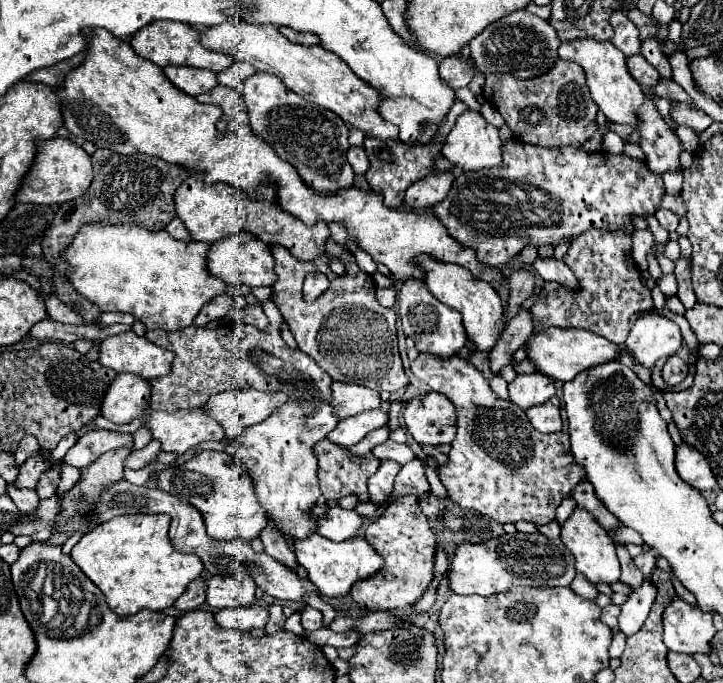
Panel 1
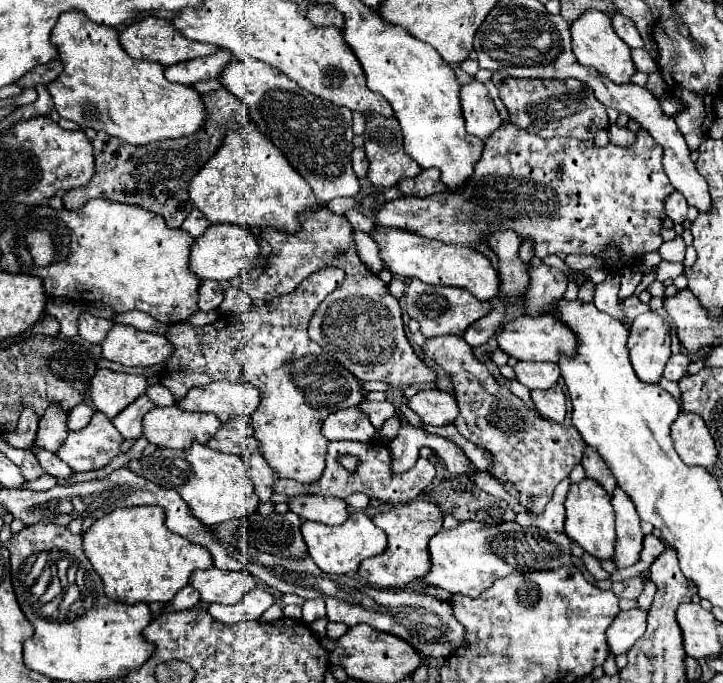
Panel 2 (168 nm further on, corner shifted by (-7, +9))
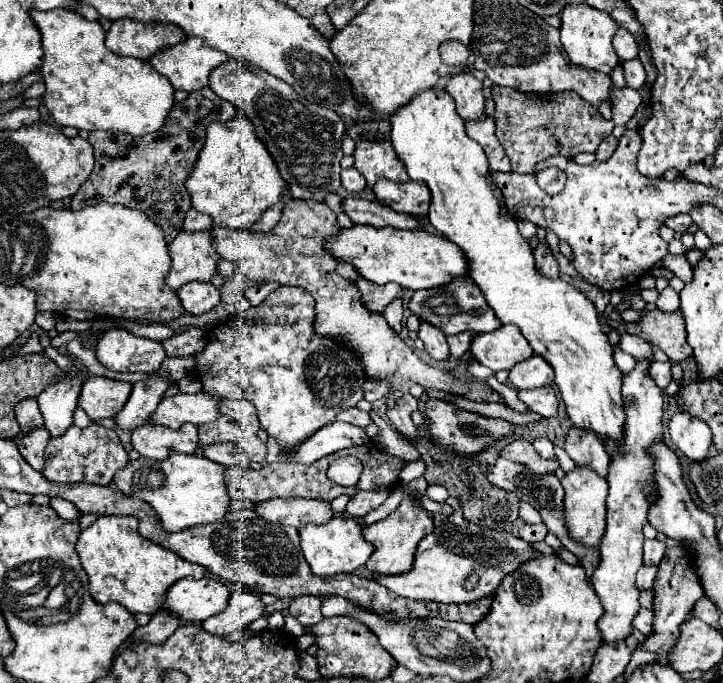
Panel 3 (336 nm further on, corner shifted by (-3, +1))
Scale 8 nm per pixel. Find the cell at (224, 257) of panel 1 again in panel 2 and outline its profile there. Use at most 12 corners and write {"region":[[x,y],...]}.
{"region":[[210,225],[188,269],[230,281],[256,265],[258,241],[240,225]]}

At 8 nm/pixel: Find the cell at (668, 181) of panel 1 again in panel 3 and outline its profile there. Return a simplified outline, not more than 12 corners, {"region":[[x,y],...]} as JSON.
{"region":[[688,213],[668,217],[664,225],[684,233],[692,219]]}

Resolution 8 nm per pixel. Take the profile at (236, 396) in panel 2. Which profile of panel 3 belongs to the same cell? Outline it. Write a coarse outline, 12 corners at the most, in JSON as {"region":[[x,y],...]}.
{"region":[[206,393],[164,397],[150,421],[170,429],[222,417]]}

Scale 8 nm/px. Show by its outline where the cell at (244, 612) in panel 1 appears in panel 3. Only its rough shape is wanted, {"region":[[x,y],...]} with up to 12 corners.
{"region":[[234,591],[224,613],[202,627],[218,637],[244,631],[266,605],[250,591]]}

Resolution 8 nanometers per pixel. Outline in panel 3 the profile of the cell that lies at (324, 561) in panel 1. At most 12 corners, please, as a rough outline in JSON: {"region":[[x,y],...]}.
{"region":[[354,517],[302,527],[312,573],[352,573],[374,553]]}

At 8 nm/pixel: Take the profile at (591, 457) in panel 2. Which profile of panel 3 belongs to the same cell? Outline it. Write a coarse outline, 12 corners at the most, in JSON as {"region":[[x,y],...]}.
{"region":[[570,429],[564,451],[578,467],[608,475],[612,459],[598,437]]}

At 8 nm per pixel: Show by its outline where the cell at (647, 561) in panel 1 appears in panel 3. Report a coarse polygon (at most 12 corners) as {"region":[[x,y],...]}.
{"region":[[644,541],[644,565],[658,565],[666,545]]}

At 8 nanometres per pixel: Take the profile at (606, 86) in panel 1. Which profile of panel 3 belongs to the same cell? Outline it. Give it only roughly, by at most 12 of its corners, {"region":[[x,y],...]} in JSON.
{"region":[[586,3],[562,11],[572,65],[610,75],[618,25]]}

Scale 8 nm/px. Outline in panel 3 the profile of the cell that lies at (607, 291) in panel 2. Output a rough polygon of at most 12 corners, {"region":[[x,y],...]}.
{"region":[[620,331],[620,349],[634,357],[652,359],[642,337]]}

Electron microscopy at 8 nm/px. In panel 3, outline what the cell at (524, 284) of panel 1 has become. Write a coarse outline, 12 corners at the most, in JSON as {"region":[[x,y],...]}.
{"region":[[460,333],[448,337],[450,355],[468,353],[478,333]]}

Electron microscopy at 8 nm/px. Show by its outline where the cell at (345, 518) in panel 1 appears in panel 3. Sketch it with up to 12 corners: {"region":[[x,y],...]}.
{"region":[[270,499],[256,513],[272,523],[324,525],[330,503],[316,499]]}

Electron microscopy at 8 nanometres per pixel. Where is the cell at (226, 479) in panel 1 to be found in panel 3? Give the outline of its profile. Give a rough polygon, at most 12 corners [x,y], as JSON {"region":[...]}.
{"region":[[140,457],[114,485],[180,531],[232,513],[224,467]]}

